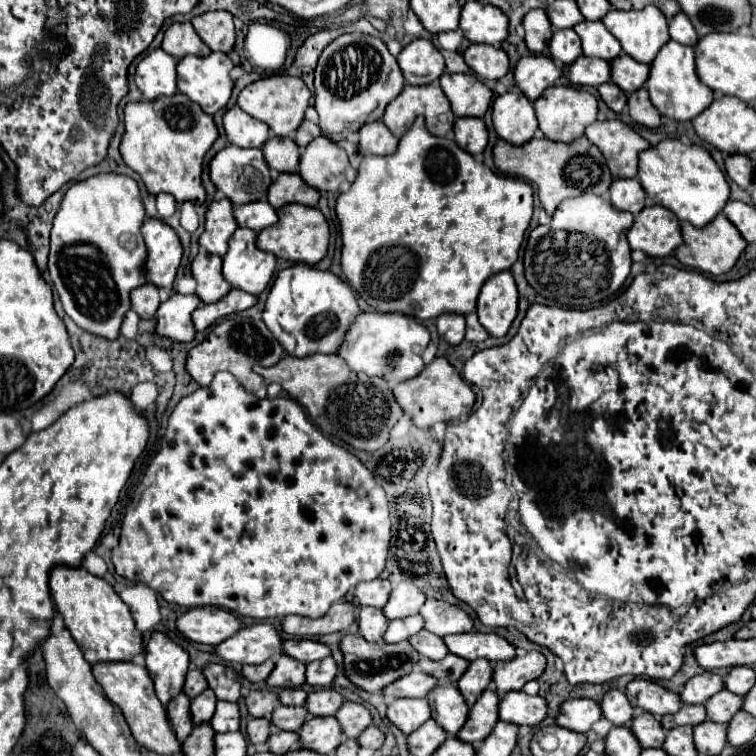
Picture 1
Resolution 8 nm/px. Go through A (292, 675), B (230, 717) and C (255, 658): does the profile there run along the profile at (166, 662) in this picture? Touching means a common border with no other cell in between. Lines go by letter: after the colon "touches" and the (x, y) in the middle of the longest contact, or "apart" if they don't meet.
A: apart
B: apart
C: apart

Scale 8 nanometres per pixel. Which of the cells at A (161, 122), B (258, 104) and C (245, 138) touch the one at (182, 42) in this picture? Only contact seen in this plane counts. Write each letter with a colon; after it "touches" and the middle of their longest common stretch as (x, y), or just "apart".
A: apart
B: apart
C: apart

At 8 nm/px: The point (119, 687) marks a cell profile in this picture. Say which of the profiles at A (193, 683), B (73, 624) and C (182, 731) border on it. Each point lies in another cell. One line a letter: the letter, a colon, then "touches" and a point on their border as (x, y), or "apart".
A: apart
B: touches (111, 661)
C: touches (170, 726)

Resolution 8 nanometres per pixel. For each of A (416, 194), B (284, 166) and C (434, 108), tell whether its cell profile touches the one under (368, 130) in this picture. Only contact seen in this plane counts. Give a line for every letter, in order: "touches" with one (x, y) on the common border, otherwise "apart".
A: touches (387, 154)
B: apart
C: touches (389, 130)

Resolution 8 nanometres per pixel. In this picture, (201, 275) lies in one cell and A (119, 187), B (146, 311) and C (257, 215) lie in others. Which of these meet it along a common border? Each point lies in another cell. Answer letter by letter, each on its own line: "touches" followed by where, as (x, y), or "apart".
A: apart
B: apart
C: apart

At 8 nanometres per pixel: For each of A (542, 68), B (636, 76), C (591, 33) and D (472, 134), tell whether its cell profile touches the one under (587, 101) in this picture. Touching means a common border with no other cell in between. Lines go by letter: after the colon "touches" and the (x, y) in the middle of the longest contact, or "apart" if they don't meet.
A: touches (544, 90)
B: apart
C: apart
D: apart

